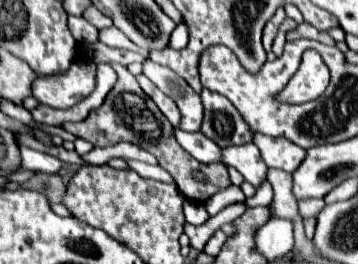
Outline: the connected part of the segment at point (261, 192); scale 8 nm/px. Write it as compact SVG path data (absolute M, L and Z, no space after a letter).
M265 180L256 194L249 199L246 199L247 208L256 206L268 206L273 199L273 189L268 180Z

